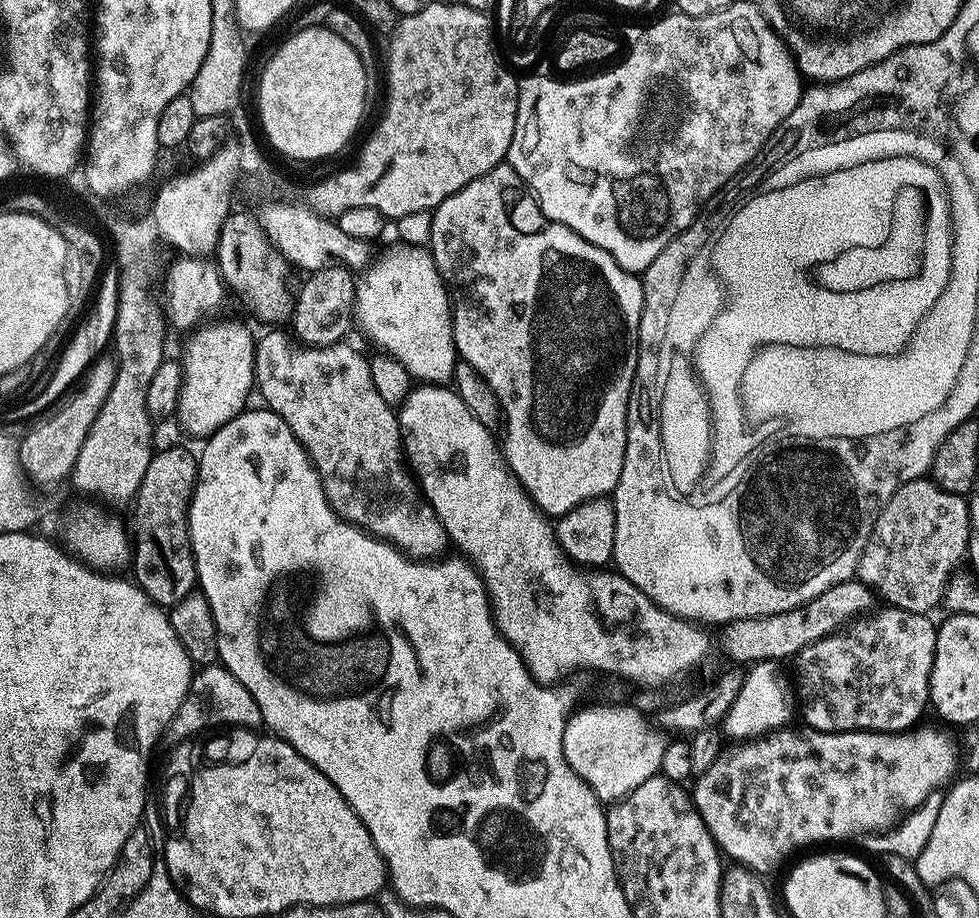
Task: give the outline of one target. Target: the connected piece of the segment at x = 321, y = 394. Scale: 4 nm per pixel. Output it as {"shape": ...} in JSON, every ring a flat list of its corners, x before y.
{"shape":[[284,330,265,331,268,333,256,340,254,388,265,400,261,401,268,411,281,416,286,426,290,426,294,438,303,446,304,453,316,468,329,507,345,523,387,542,417,562,443,557,444,547,450,544,448,535,432,504,406,467,400,421,394,409,382,402,374,386,374,378,370,378,369,357,351,348,348,342,309,348,293,339,287,331,280,331]]}

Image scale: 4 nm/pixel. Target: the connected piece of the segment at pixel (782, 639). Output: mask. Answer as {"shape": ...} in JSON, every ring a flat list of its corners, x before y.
{"shape":[[843,580,830,586,830,590,822,590,818,598,810,598,810,602,794,610,786,610,782,614,731,620,719,629,720,648,732,659,729,661,740,666,751,666,765,660,784,662,787,656,788,659,795,658,803,648,810,646,810,642,828,636,854,617,871,609,872,600,874,601,872,589,867,588,861,580]]}

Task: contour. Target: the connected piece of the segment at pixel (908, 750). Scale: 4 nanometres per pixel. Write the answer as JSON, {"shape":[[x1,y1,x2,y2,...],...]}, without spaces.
{"shape":[[927,722,907,728,905,732,823,732,807,726,792,727,780,727,761,736,732,742,729,748,728,745,721,747,718,758,714,758,708,769,695,777,690,788,690,795,696,803,698,814,702,822,706,822,710,834,716,840,717,848,727,859,729,856,732,862,737,862,757,874,774,871,791,852,796,852,799,848,808,848,811,844,824,844,827,840,848,840,851,836,864,838,869,834,879,834,895,828,925,798,947,789,958,776,956,771,960,768,960,748,956,745,955,738,940,728,931,728]]}

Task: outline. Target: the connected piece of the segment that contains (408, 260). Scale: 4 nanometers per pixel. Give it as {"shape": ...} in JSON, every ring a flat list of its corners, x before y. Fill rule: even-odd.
{"shape":[[404,244,401,248,392,248,382,253,375,260,376,257,359,273,356,281,355,323,360,323,369,342,377,344,380,347,377,349,383,355,400,362,411,374,413,381,447,385,453,379,458,363,452,333,452,301,448,285,440,277,431,251,427,247,415,248,412,244]]}

